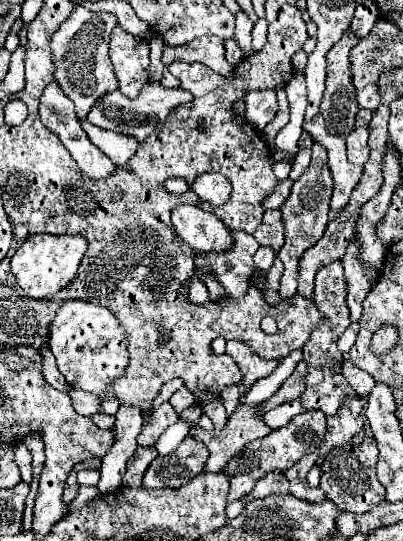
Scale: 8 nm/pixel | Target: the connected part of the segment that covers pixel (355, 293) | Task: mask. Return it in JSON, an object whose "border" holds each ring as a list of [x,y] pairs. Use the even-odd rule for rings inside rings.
{"border":[[[356,238],[352,241],[347,246],[341,262],[344,264],[344,274],[346,274],[346,284],[348,284],[350,320],[358,322],[362,316],[362,302],[364,302],[366,294],[372,290],[374,282],[378,280],[378,272],[376,272],[376,276],[372,276],[372,272],[368,272],[368,268],[362,266],[360,256],[358,256],[359,241]]]}

